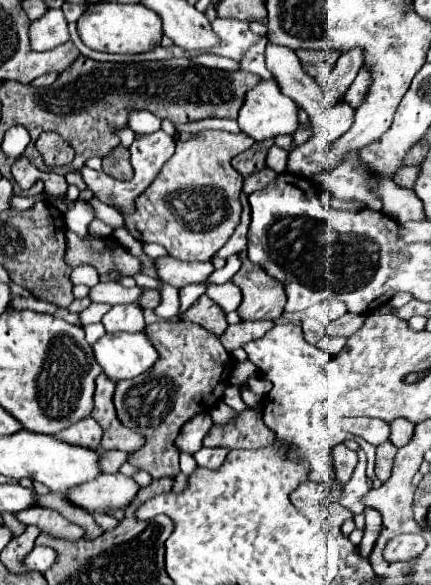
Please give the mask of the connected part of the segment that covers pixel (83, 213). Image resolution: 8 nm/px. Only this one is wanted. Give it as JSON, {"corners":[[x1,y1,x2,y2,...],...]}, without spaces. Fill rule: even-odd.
{"corners":[[76,201,76,207,68,209,64,213,66,217,66,225,68,225,68,231,74,231,80,239,88,239,88,223,94,219,92,217,92,209,86,207,86,201]]}

